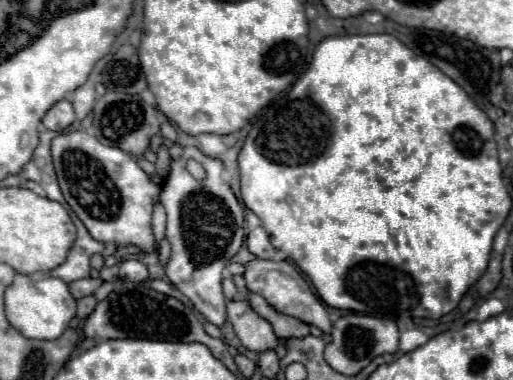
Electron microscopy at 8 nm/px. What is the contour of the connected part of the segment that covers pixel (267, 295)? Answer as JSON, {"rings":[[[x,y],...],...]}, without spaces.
{"rings":[[[255,258],[251,262],[245,264],[245,272],[243,272],[245,284],[251,292],[263,296],[277,312],[299,318],[305,324],[313,324],[323,332],[331,332],[331,320],[329,314],[325,310],[325,306],[321,304],[321,300],[311,292],[311,286],[307,284],[307,280],[301,276],[301,272],[289,264],[289,262],[275,262],[275,260],[261,260]]]}

